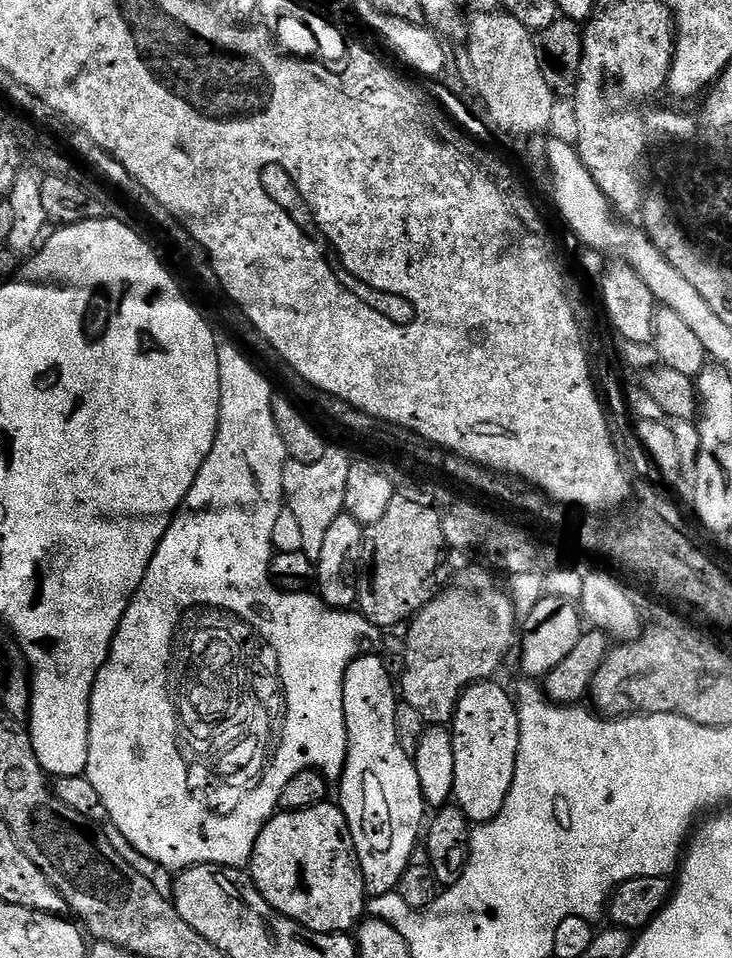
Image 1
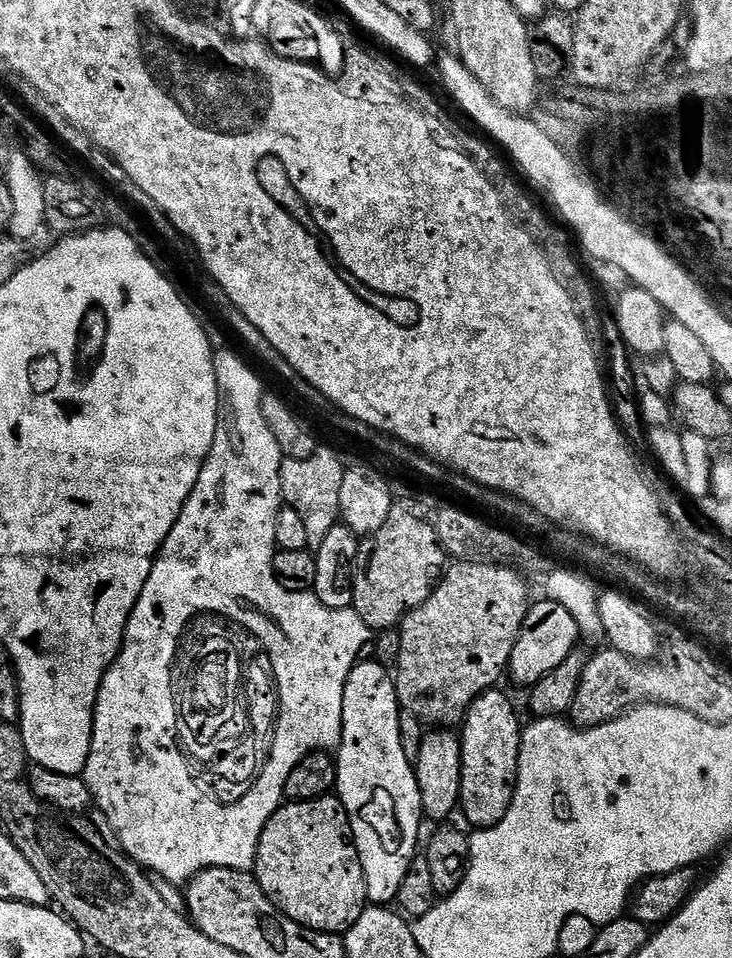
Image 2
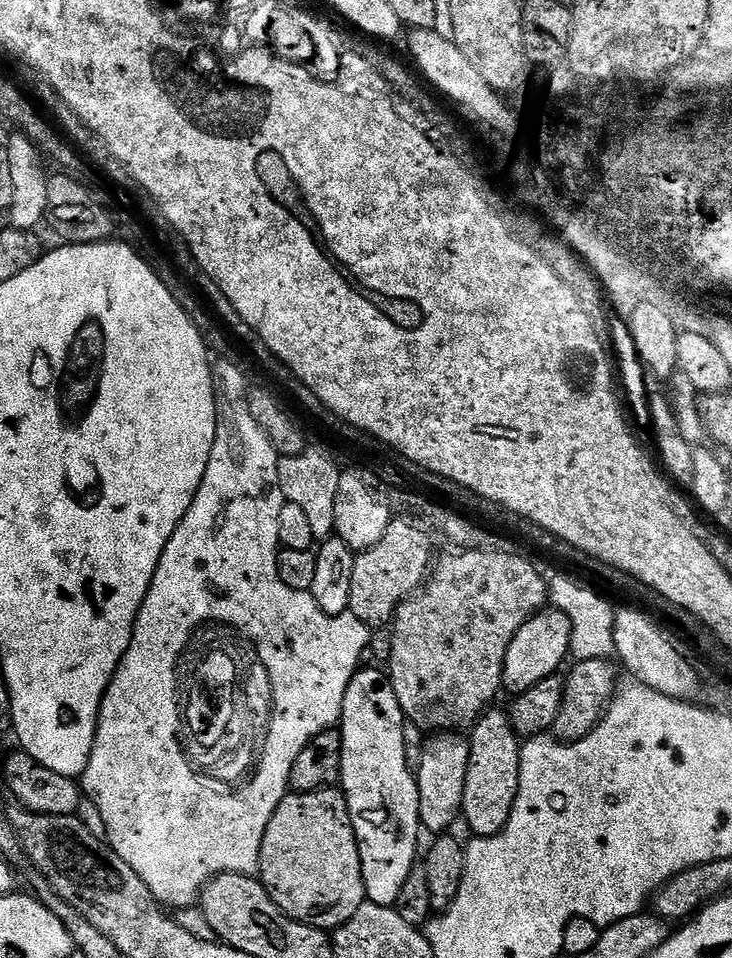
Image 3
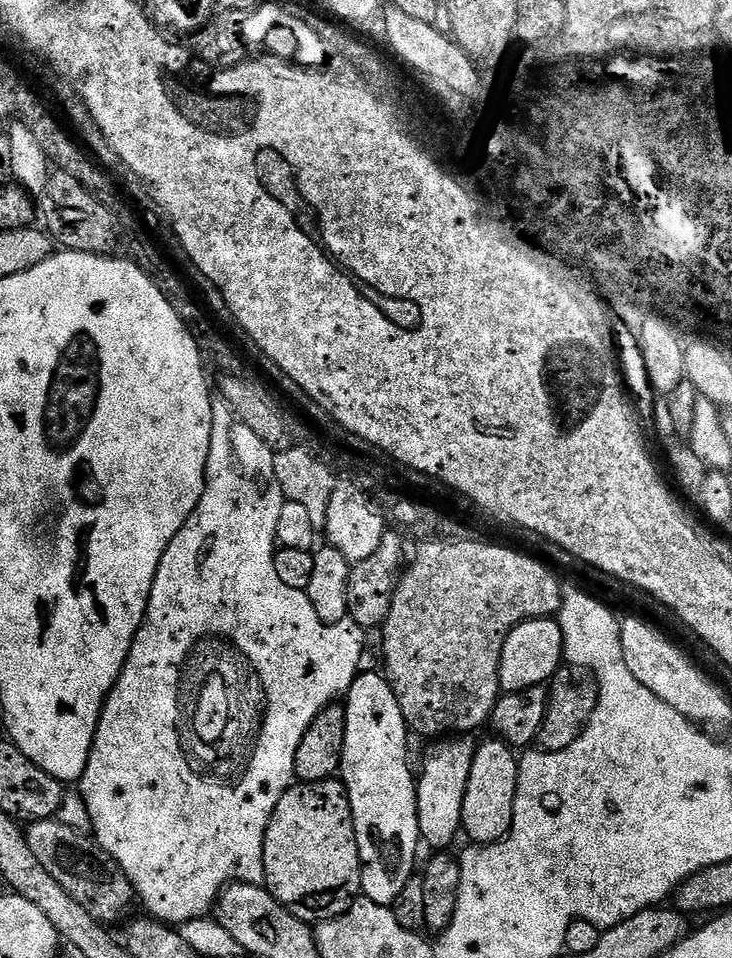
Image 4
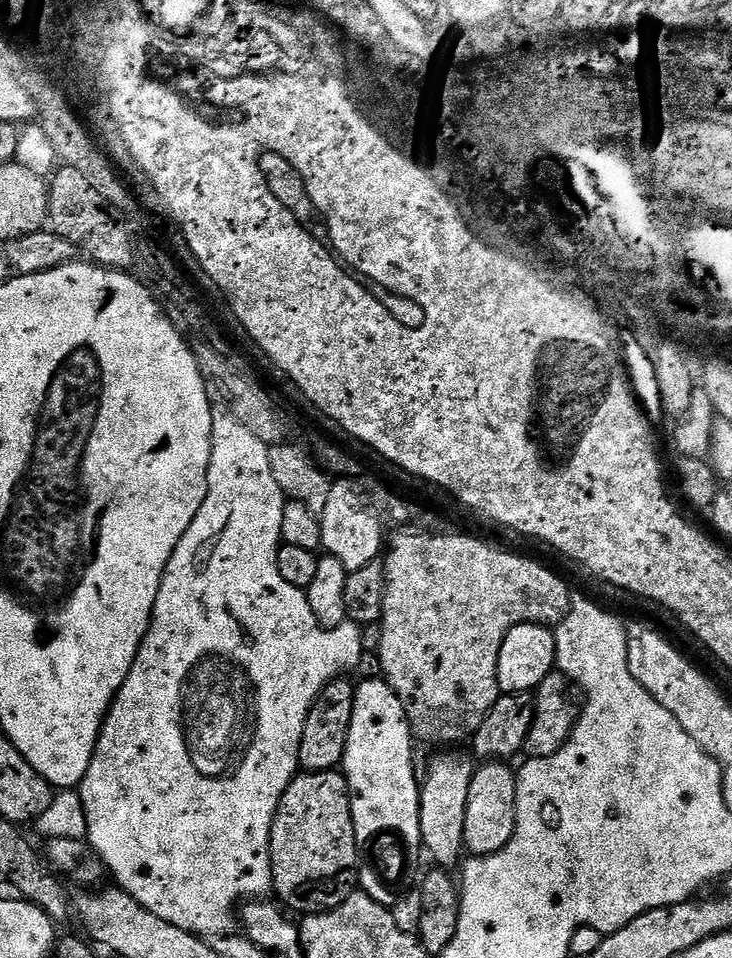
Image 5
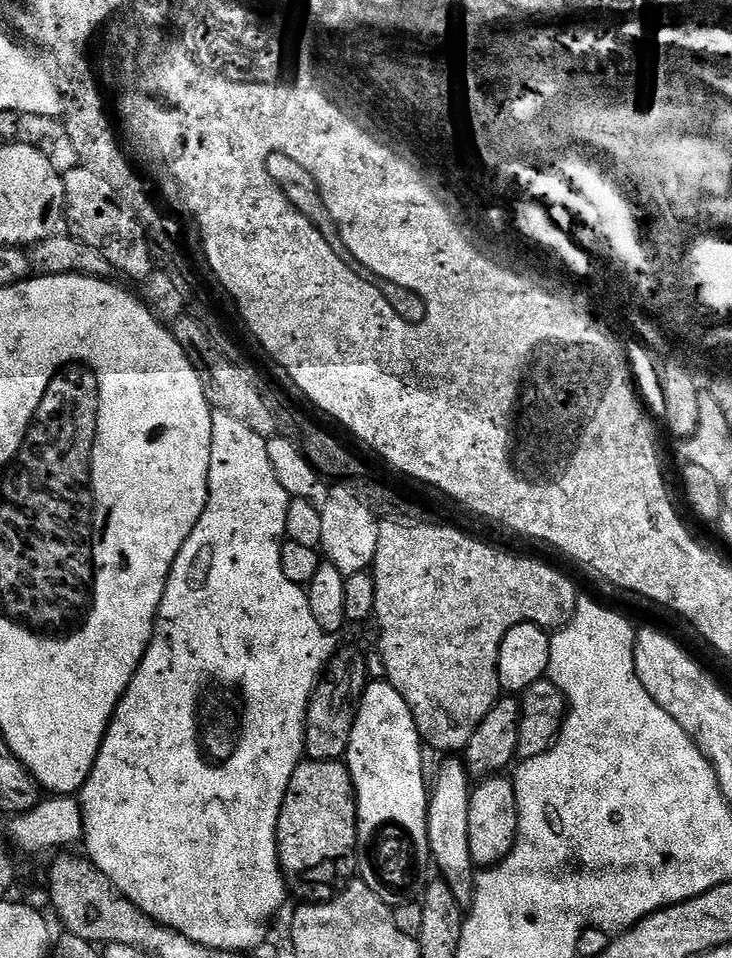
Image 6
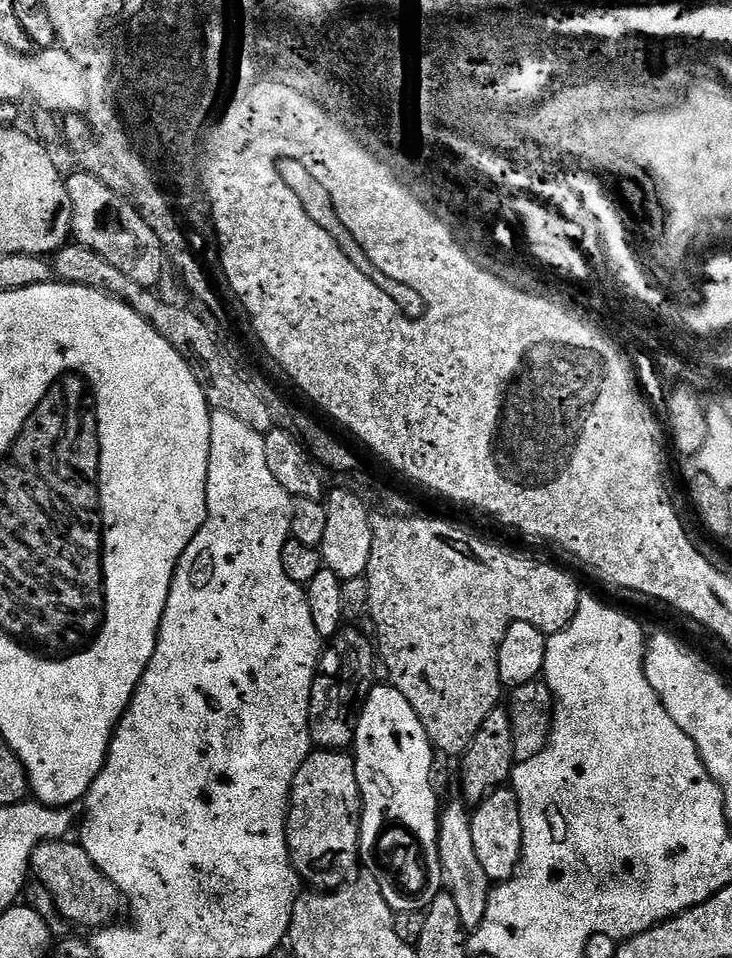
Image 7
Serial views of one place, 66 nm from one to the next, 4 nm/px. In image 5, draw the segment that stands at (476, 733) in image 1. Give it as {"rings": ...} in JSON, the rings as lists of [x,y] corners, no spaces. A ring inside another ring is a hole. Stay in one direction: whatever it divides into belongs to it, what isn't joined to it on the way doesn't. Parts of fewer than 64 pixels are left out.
{"rings":[[[484,762],[475,769],[473,780],[470,782],[469,798],[466,799],[466,818],[465,818],[465,836],[464,847],[471,855],[489,856],[510,838],[514,838],[514,826],[516,825],[516,772],[508,769],[509,765],[504,762]]]}

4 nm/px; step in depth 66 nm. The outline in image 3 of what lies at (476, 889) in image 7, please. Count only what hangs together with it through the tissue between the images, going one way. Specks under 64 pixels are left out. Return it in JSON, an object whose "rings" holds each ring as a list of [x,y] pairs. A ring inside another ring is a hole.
{"rings":[[[442,732],[429,735],[416,765],[417,784],[419,786],[419,818],[421,827],[431,835],[437,836],[449,831],[455,820],[461,817],[464,805],[466,770],[469,768],[471,741],[463,733]]]}

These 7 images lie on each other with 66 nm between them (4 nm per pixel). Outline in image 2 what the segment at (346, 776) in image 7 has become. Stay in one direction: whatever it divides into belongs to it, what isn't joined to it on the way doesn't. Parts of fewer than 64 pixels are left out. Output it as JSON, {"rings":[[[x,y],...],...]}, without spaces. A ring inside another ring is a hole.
{"rings":[[[335,794],[310,802],[281,804],[262,830],[262,838],[256,851],[254,875],[266,898],[270,898],[272,905],[283,916],[288,916],[303,928],[312,928],[315,932],[343,934],[350,926],[354,926],[354,922],[358,922],[358,918],[362,918],[365,908],[369,907],[362,862],[358,858],[356,845],[352,843],[350,818],[340,797]]]}

